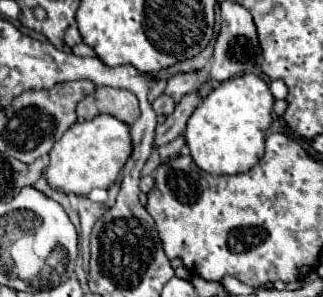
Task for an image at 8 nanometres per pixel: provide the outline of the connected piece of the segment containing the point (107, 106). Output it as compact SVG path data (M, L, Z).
M98 86L94 94L86 96L78 104L78 118L90 120L98 114L110 114L110 116L118 118L120 122L132 126L140 116L138 98L132 92L122 90L122 88Z

